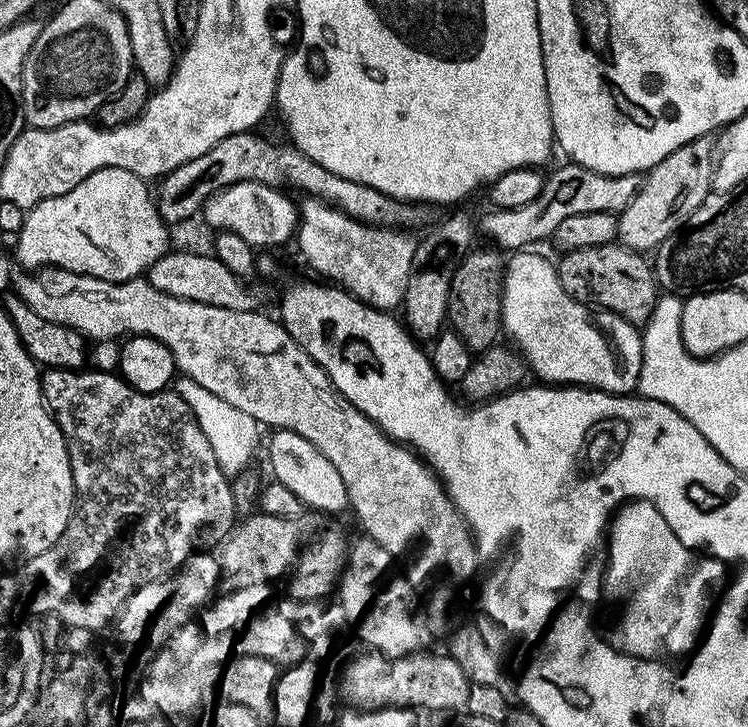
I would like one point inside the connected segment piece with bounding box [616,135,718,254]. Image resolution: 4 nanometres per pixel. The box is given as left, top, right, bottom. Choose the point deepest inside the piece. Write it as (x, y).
(670, 191)

